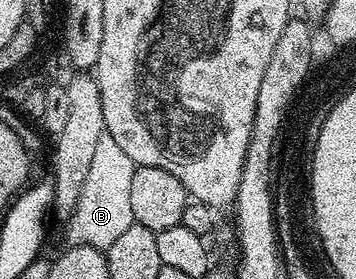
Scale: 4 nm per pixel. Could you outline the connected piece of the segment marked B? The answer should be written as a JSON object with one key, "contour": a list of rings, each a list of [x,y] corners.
{"contour":[[[104,133],[95,146],[83,191],[79,191],[79,203],[67,221],[69,226],[65,233],[72,244],[90,245],[104,251],[115,243],[115,239],[119,239],[119,235],[123,235],[123,231],[127,231],[127,227],[134,225],[131,215],[131,175],[134,168],[133,161],[123,155],[119,143],[115,143],[109,133]]]}

